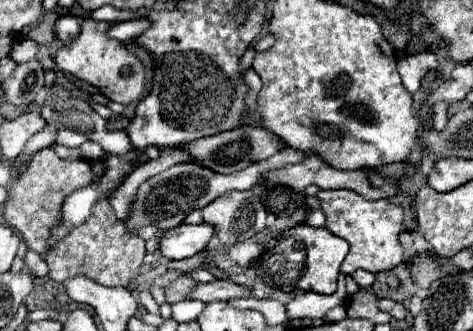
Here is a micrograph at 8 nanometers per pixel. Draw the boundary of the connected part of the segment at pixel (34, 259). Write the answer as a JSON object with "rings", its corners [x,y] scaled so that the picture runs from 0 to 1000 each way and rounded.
{"rings":[[[68,755],[55,764],[55,807],[78,837],[95,837],[101,825],[101,807],[89,779]]]}

